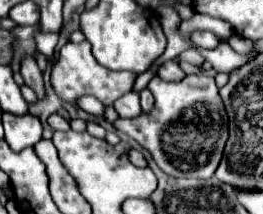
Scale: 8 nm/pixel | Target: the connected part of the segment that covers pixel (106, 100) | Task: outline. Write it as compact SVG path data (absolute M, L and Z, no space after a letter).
M83 41L79 45L75 43L67 43L61 51L59 51L59 61L55 63L53 71L51 71L51 83L53 83L53 89L57 91L57 95L63 99L63 101L69 101L69 103L75 103L77 97L81 95L93 95L97 97L103 105L113 105L121 95L129 93L133 83L135 83L135 73L129 73L129 71L111 71L111 69L105 69L103 65L99 65L89 49L89 43Z

